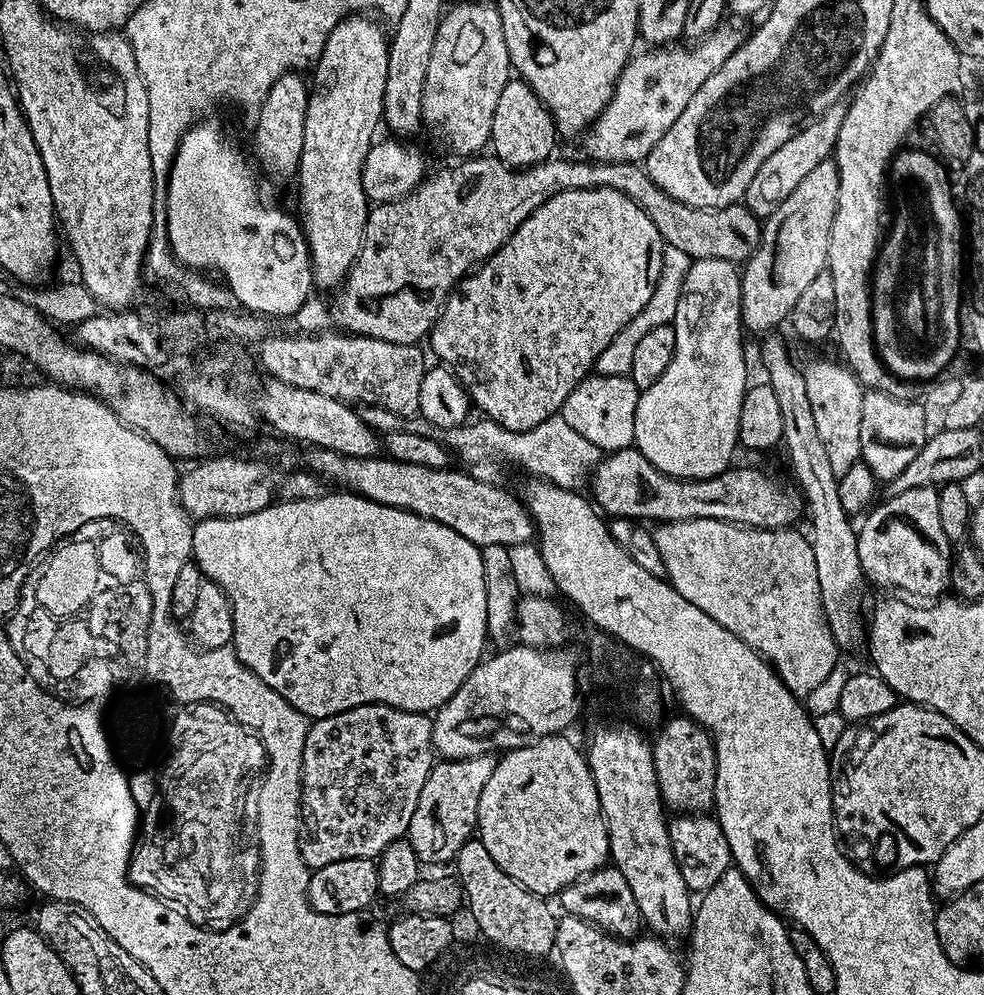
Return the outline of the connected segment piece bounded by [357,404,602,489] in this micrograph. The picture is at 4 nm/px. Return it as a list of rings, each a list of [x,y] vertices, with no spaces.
[[[373,404],[362,405],[357,409],[364,422],[382,434],[389,432],[406,432],[438,441],[449,451],[460,456],[468,464],[478,464],[492,454],[498,454],[536,475],[533,477],[556,484],[560,488],[575,489],[583,477],[598,464],[602,458],[602,450],[592,442],[580,436],[567,424],[560,414],[550,414],[546,419],[537,421],[530,429],[522,432],[508,430],[494,420],[468,420],[454,427],[440,428],[425,416],[413,414],[406,417],[400,412],[388,410],[386,406]]]

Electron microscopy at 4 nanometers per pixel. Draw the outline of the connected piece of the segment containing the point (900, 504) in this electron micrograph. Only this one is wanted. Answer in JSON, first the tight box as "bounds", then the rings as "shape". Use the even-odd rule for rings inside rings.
{"bounds":[856,487,954,602],"shape":[[[935,487],[915,488],[906,490],[906,494],[884,498],[884,501],[865,518],[864,525],[859,525],[856,541],[860,565],[871,583],[873,580],[884,588],[897,588],[900,591],[897,593],[920,602],[935,602],[949,591],[949,568],[953,564],[954,548],[942,530],[939,491]]]}

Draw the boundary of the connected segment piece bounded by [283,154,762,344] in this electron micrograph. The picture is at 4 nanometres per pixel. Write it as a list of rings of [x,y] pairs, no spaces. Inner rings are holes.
[[[476,154],[461,159],[457,168],[444,168],[437,176],[429,175],[403,199],[377,203],[368,213],[358,258],[344,277],[342,287],[335,293],[337,296],[333,298],[332,305],[315,298],[305,300],[302,307],[283,321],[283,331],[288,334],[323,334],[333,328],[354,336],[378,338],[382,342],[420,342],[423,336],[425,339],[431,333],[432,325],[440,316],[441,305],[450,295],[449,290],[455,289],[477,265],[501,251],[515,237],[522,222],[532,216],[533,210],[565,188],[613,188],[623,196],[629,196],[648,215],[650,222],[658,226],[658,234],[662,234],[665,245],[682,250],[682,254],[691,256],[693,260],[746,262],[758,247],[762,235],[761,221],[743,203],[711,210],[691,208],[666,195],[639,163],[587,164],[584,160],[556,159],[549,158],[527,170],[513,170],[495,155]]]

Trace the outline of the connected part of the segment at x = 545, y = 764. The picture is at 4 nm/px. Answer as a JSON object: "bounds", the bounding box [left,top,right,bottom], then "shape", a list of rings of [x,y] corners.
{"bounds":[478,734,610,898],"shape":[[[564,734],[543,736],[542,739],[536,740],[533,744],[527,744],[521,748],[513,748],[505,751],[496,760],[496,769],[494,770],[494,774],[490,774],[490,782],[486,782],[486,786],[482,790],[478,806],[478,839],[486,846],[486,850],[494,858],[494,862],[502,870],[506,870],[506,874],[510,878],[514,878],[526,890],[530,890],[536,896],[545,898],[555,897],[570,882],[574,882],[578,878],[590,874],[596,868],[605,867],[610,860],[608,855],[608,831],[606,830],[606,822],[600,809],[600,803],[598,802],[598,790],[594,786],[594,778],[588,769],[588,761],[585,753],[581,749],[579,752],[566,737],[567,735]]]}

